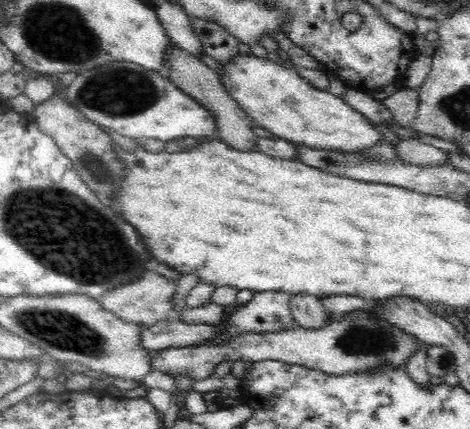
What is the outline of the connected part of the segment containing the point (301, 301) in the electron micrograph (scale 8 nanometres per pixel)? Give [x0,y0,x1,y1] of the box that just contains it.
[289,293,329,329]

